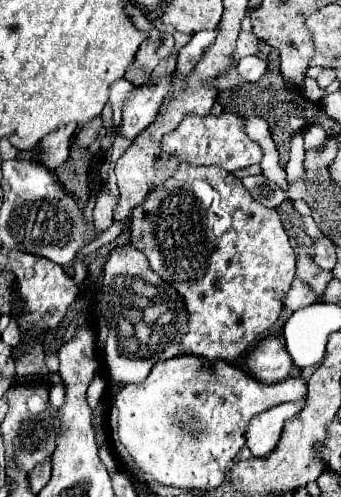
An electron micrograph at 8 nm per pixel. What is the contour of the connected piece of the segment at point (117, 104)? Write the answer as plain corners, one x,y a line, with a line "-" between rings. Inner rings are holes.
119,79
111,85
111,95
109,95
109,103
113,107
113,125
117,127
121,123
121,105
123,105
123,99
127,97
127,93
133,89
135,85
129,83
127,79

